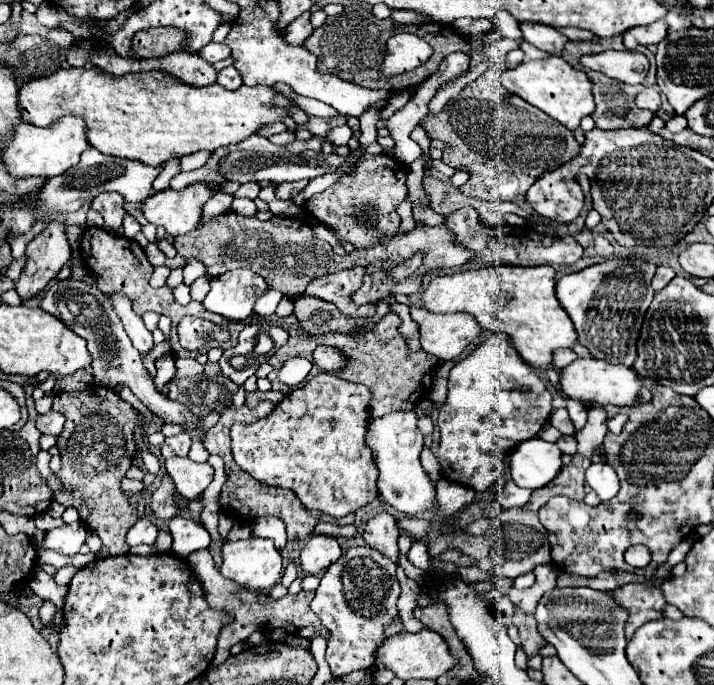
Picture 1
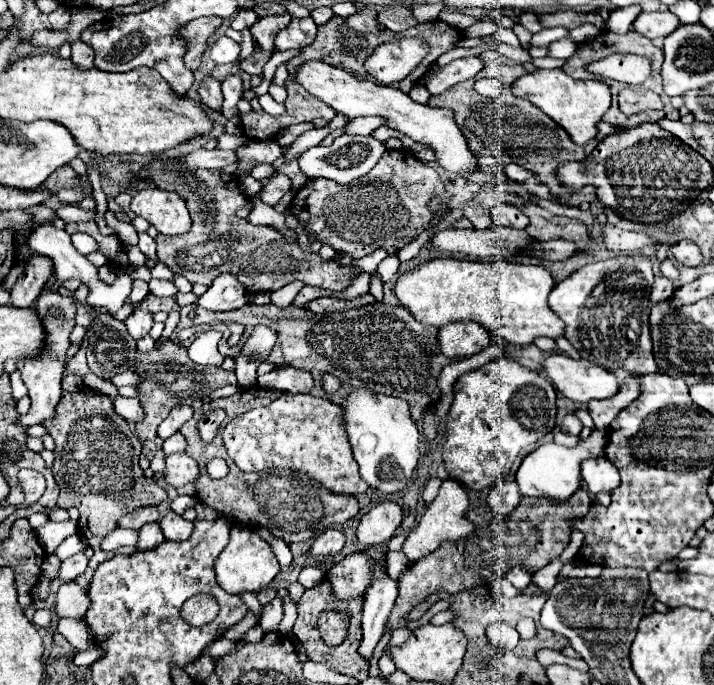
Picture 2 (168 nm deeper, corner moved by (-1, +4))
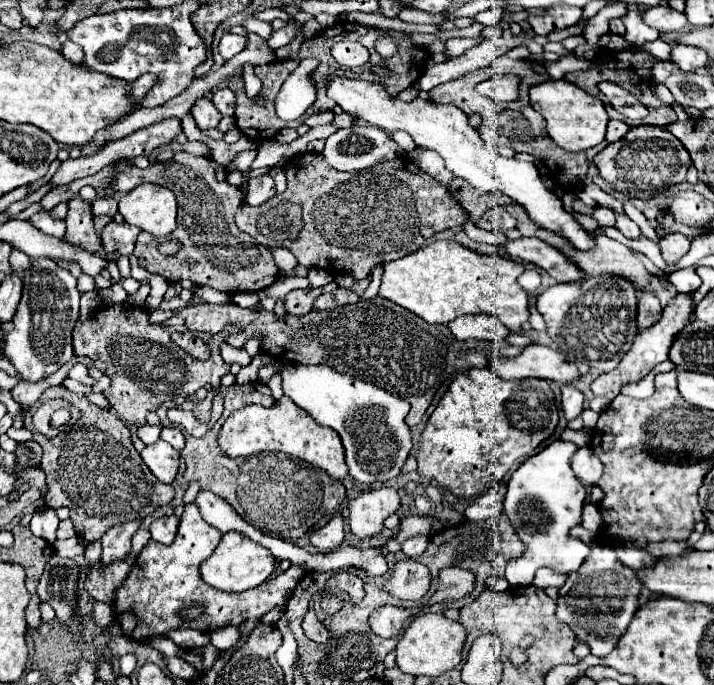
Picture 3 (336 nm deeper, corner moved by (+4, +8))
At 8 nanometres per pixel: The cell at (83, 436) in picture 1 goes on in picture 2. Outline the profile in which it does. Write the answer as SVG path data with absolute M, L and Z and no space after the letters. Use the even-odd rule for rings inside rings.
M92 388L62 392L54 416L50 420L44 420L42 424L56 444L52 474L56 478L56 484L60 486L58 506L76 506L80 510L78 530L82 538L86 538L86 542L94 548L90 564L98 568L104 558L112 558L112 554L100 550L100 542L110 530L116 528L118 518L140 506L158 506L168 498L168 494L156 484L156 480L148 480L144 476L144 470L138 464L140 440L130 430L130 424L114 412L112 400L102 392L96 392ZM104 448L106 456L90 456L96 454L96 450Z

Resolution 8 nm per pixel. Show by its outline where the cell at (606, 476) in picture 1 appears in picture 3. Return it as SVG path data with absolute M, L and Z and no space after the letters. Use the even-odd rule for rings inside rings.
M589 446L579 448L579 452L573 456L571 460L573 472L575 476L583 482L583 484L597 484L599 478L603 476L603 462L591 452Z

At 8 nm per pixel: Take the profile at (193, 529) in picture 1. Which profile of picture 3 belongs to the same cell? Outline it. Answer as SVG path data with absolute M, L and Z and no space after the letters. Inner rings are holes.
M171 514L171 516L155 518L149 532L151 532L153 540L157 540L161 544L171 544L177 536L177 528L179 528L179 518L175 514Z

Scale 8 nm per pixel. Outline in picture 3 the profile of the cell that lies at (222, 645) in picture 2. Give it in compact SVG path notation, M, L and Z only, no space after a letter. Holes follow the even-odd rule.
M177 628L173 632L167 634L175 644L179 644L181 648L203 648L205 644L209 644L209 634L207 632L199 632L199 630L189 630L189 628Z

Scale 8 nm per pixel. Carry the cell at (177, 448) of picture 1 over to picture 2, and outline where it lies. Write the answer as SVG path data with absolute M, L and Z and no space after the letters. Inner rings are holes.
M180 432L172 434L168 440L164 440L162 450L164 450L166 454L172 454L172 452L184 452L184 450L186 450L186 440L184 440L184 436L182 436Z

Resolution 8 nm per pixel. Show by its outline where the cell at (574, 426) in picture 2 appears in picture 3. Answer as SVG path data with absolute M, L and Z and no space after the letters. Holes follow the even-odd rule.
M563 386L561 392L563 392L561 406L563 406L565 420L569 422L569 420L581 416L581 412L583 412L583 394L573 386Z

